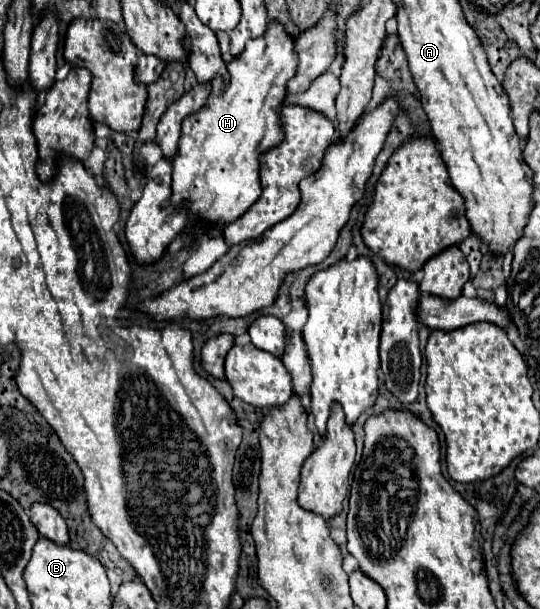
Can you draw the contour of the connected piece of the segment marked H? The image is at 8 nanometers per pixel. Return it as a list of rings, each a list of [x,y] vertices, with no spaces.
[[[270,19],[266,33],[250,39],[246,49],[226,63],[230,75],[226,85],[220,77],[212,81],[212,87],[210,83],[198,83],[170,105],[158,123],[156,135],[156,143],[162,147],[164,157],[170,159],[178,153],[174,159],[170,201],[180,203],[188,199],[194,217],[222,229],[260,197],[258,155],[278,145],[284,137],[280,111],[288,93],[286,83],[294,77],[296,67],[298,53],[294,51],[294,39],[280,21]]]

